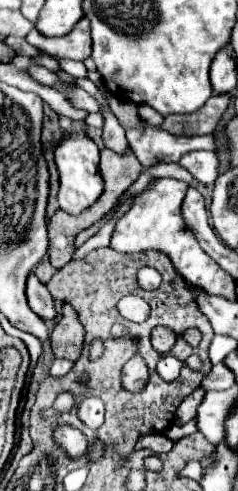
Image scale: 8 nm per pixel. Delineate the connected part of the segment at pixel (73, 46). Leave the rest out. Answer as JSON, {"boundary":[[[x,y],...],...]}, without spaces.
{"boundary":[[[81,18],[81,22],[65,36],[45,36],[37,28],[33,28],[25,40],[33,44],[35,48],[51,54],[51,56],[61,56],[61,58],[71,58],[83,62],[85,58],[91,56],[91,22],[87,18]]]}

